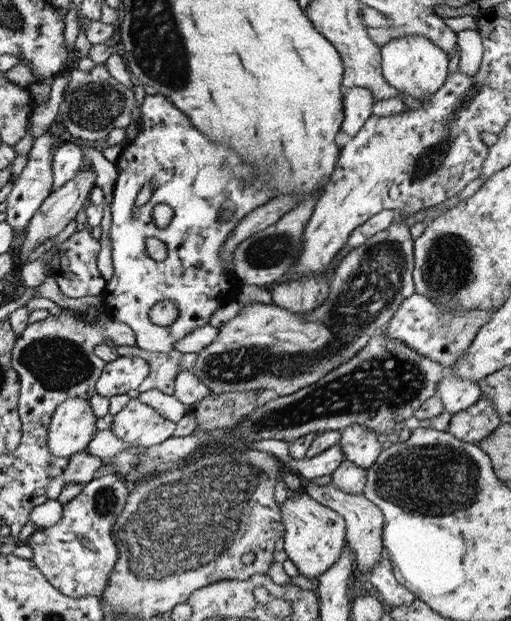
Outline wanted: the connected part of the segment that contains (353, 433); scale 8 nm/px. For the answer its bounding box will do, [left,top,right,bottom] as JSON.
[339,424,382,470]

